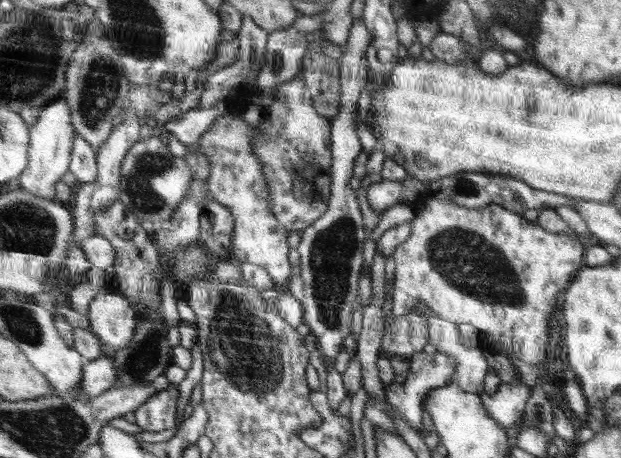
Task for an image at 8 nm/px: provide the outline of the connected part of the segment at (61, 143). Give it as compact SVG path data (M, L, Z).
M64 96L43 107L37 122L31 125L30 161L21 173L20 188L43 199L54 200L55 184L68 172L75 136L77 136L76 131L71 123L69 106Z

